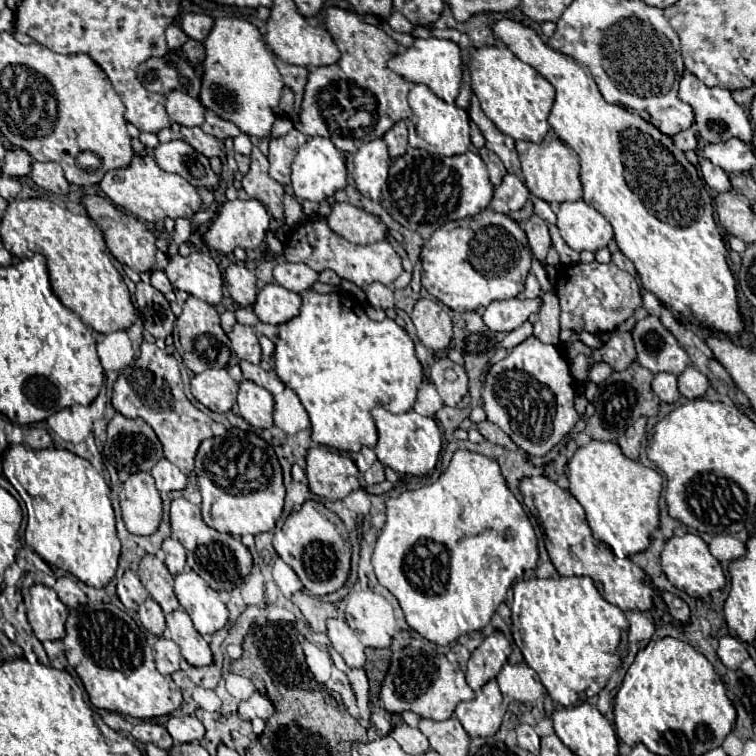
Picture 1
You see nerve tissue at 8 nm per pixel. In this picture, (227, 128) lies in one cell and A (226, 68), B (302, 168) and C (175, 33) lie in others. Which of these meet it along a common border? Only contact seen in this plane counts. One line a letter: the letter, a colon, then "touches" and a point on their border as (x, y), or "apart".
A: touches (224, 119)
B: apart
C: apart

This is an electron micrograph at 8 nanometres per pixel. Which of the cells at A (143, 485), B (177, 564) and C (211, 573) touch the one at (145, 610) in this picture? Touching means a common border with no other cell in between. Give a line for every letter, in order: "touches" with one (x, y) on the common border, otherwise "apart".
A: apart
B: apart
C: apart

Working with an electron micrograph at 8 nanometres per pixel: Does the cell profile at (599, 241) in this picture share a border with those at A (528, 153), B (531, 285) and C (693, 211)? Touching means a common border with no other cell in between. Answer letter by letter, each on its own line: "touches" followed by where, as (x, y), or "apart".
A: touches (568, 200)
B: apart
C: touches (601, 214)

